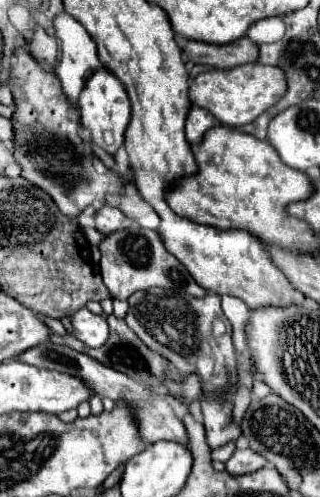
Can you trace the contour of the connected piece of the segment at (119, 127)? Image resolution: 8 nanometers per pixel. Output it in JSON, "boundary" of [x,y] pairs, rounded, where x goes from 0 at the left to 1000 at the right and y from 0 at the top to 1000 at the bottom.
{"boundary":[[[331,137],[300,141],[250,185],[244,221],[250,221],[250,249],[281,262],[288,286],[306,290],[319,302],[331,302],[344,314],[363,314],[363,302],[388,290],[388,262],[406,245],[406,201],[375,161],[363,161],[363,153],[344,149]]]}

